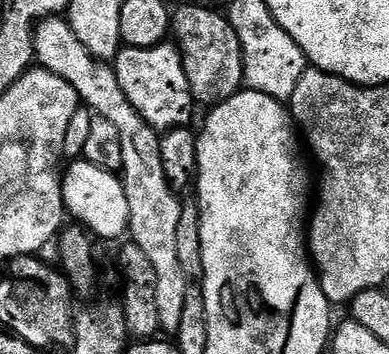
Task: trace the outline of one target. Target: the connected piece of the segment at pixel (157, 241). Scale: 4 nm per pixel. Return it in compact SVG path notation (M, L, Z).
M63 16L43 18L36 26L34 44L39 68L48 69L54 75L66 79L66 83L74 87L81 102L93 114L114 123L114 127L118 127L118 135L122 135L122 180L126 203L130 203L130 237L135 245L146 251L150 263L154 263L154 299L158 303L160 327L165 334L175 335L178 323L182 323L182 307L186 307L189 280L182 271L182 263L178 263L178 219L182 201L176 198L179 196L168 186L166 171L162 171L161 134L151 129L146 119L134 111L126 95L122 95L115 68L97 61L90 51L86 51L86 47L82 47L78 35L74 35Z

